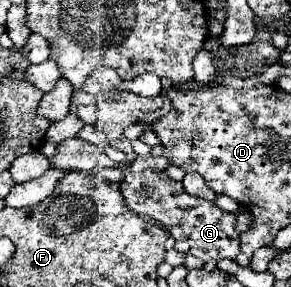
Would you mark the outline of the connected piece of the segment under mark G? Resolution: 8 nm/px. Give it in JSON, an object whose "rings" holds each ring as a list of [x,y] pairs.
{"rings":[[[151,170],[139,174],[123,172],[123,182],[119,184],[119,190],[121,194],[125,194],[125,204],[131,212],[135,212],[137,216],[153,218],[169,230],[169,234],[175,238],[175,250],[193,254],[203,262],[237,258],[239,236],[235,232],[235,214],[219,210],[213,202],[191,196],[189,192],[185,192],[181,182]]]}

